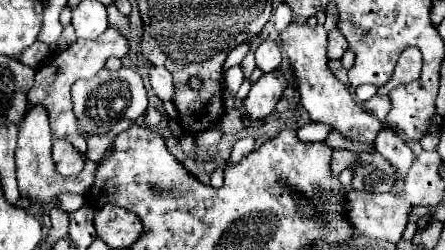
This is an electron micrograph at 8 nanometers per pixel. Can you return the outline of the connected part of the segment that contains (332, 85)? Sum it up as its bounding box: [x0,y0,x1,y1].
[280,23,382,141]

